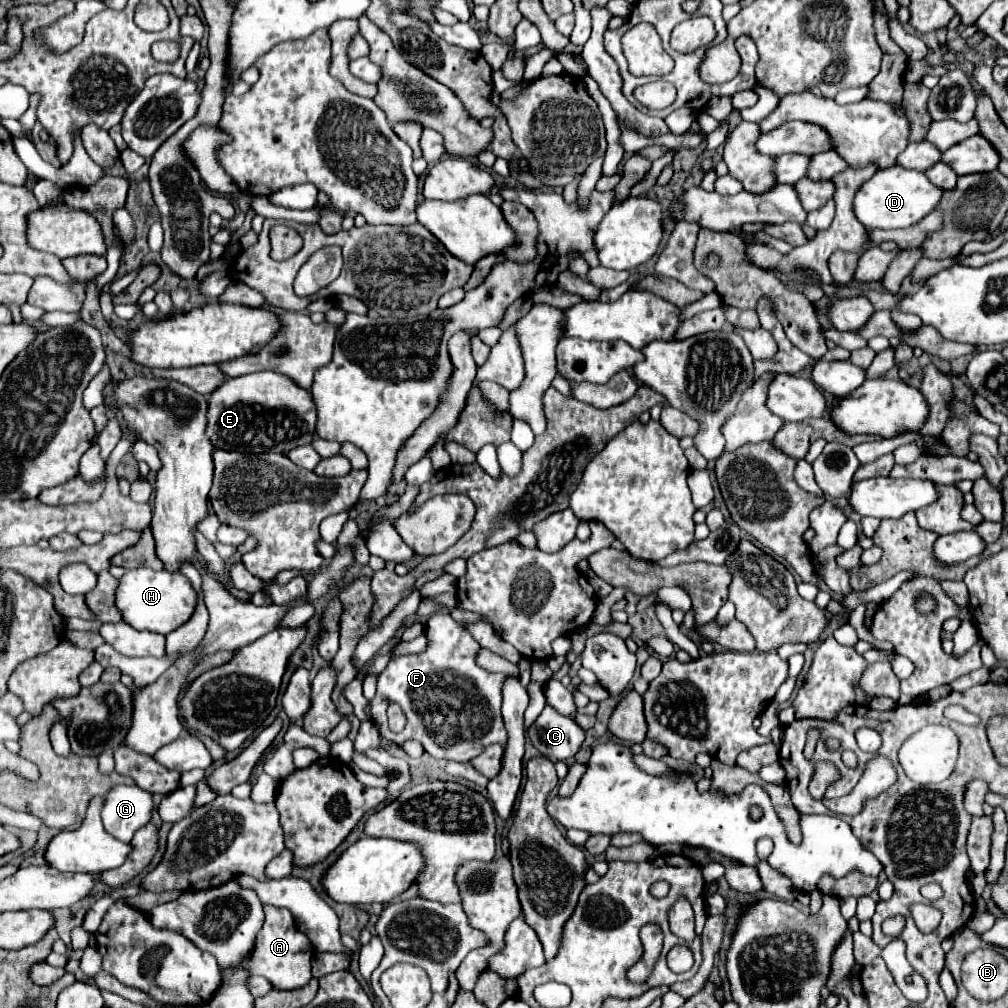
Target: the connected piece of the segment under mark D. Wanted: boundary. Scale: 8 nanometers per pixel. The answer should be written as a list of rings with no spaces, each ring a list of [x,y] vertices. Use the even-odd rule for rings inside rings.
[[[904,167],[878,169],[854,195],[854,215],[866,229],[904,229],[922,221],[940,201],[942,189],[932,185],[924,173]]]

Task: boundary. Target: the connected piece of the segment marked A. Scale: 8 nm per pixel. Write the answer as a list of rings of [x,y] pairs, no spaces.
[[[264,905],[264,913],[266,919],[254,943],[254,951],[250,951],[250,959],[246,959],[242,967],[246,967],[250,975],[266,977],[274,991],[292,991],[306,985],[312,977],[310,961],[314,957],[314,947],[310,939],[306,939],[306,935],[298,929],[298,925],[294,923],[294,915],[290,915],[290,911],[274,905]]]

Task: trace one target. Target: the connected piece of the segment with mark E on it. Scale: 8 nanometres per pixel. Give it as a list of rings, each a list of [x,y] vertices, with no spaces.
[[[274,371],[250,373],[238,379],[226,379],[222,387],[216,387],[208,397],[208,411],[206,411],[206,437],[212,441],[216,449],[224,451],[242,451],[242,453],[288,453],[300,445],[308,445],[314,437],[316,425],[316,407],[312,401],[310,391],[298,387],[292,379],[278,375]]]

